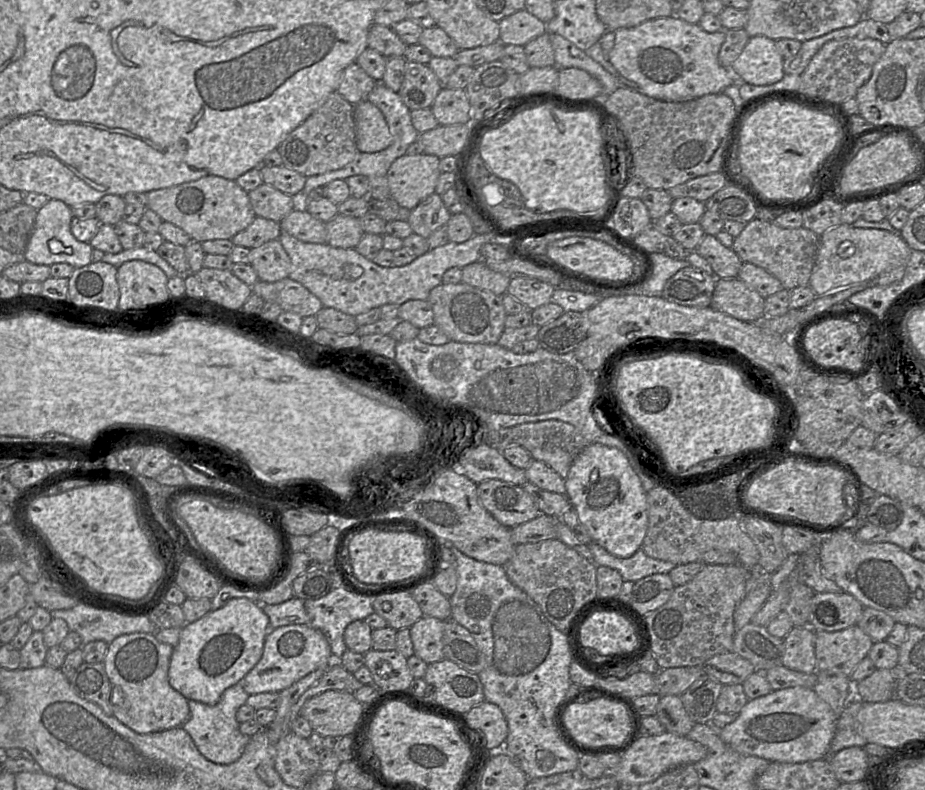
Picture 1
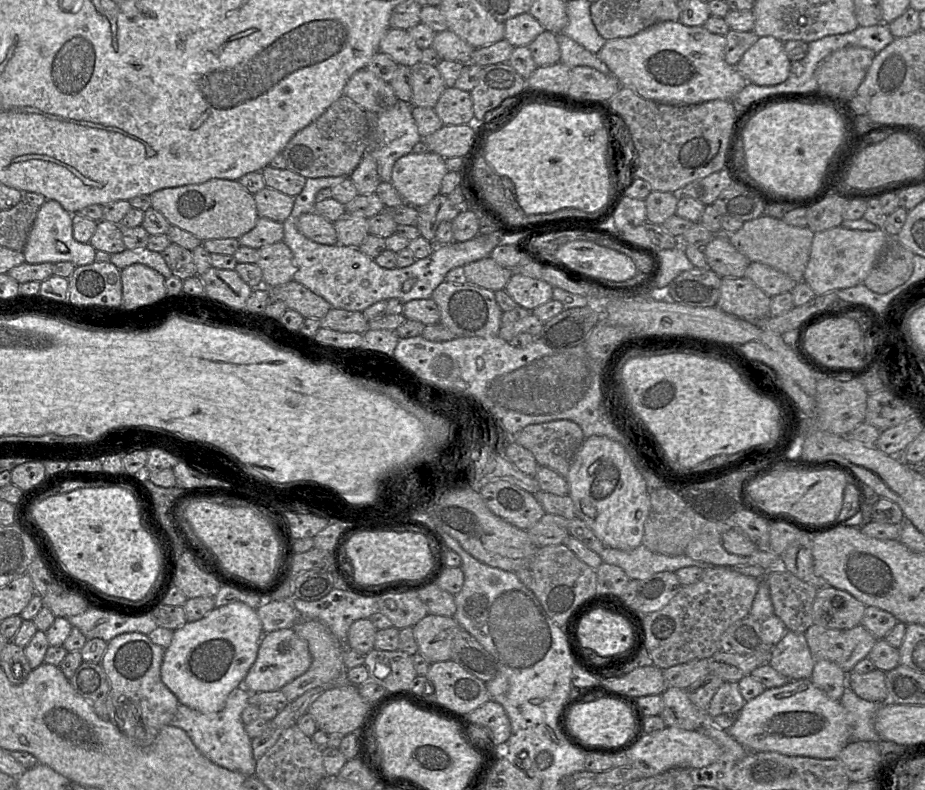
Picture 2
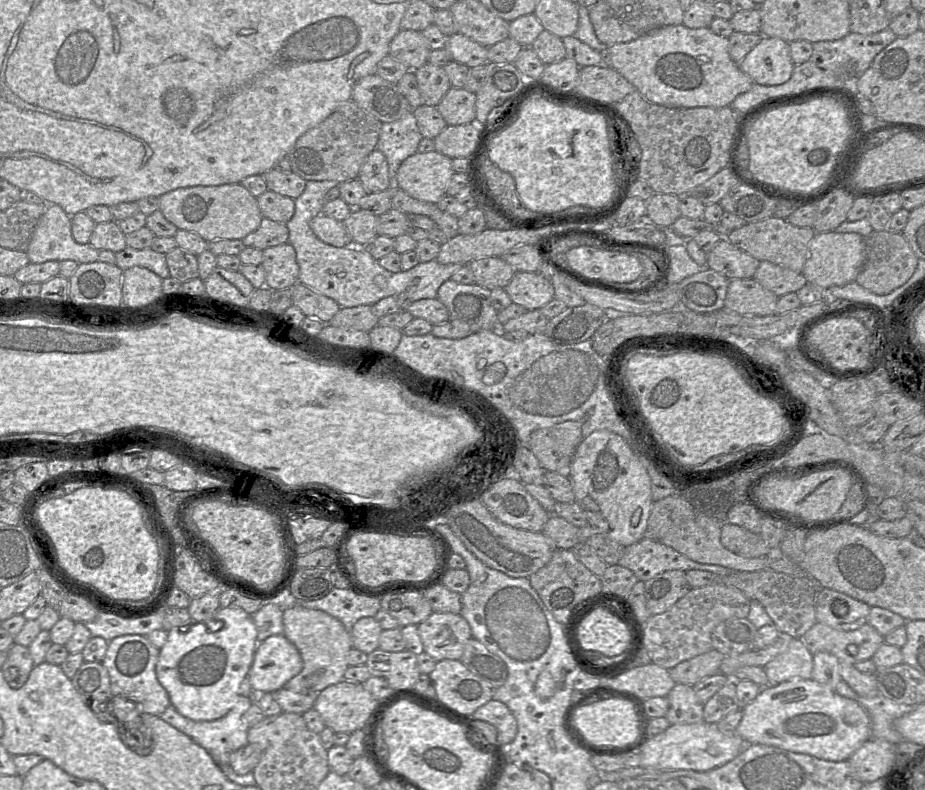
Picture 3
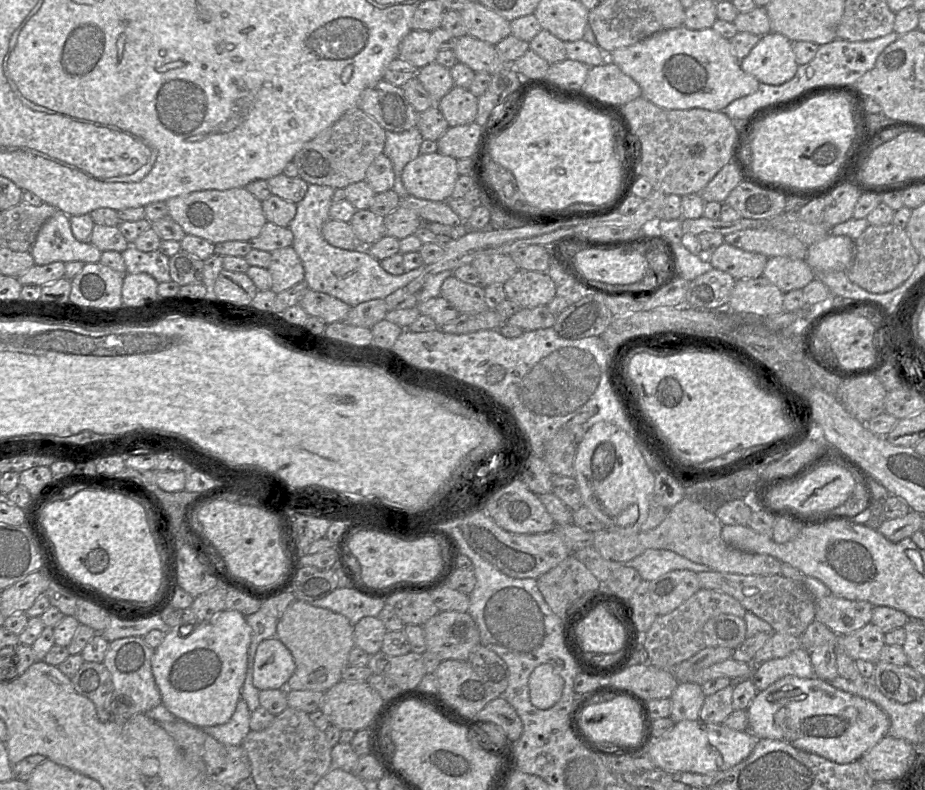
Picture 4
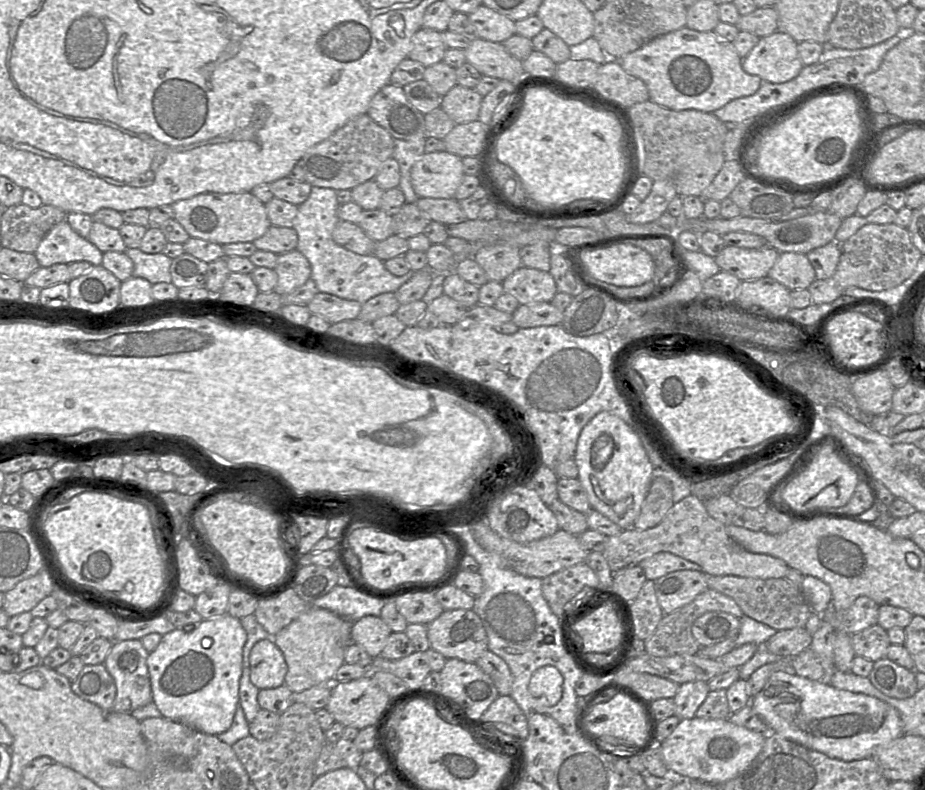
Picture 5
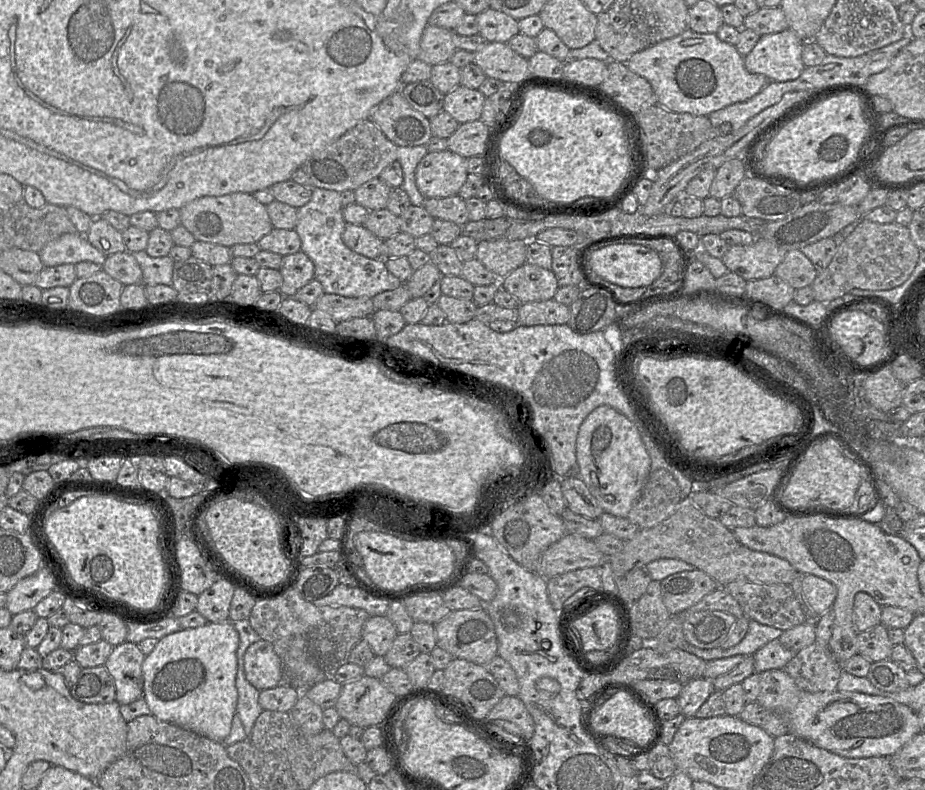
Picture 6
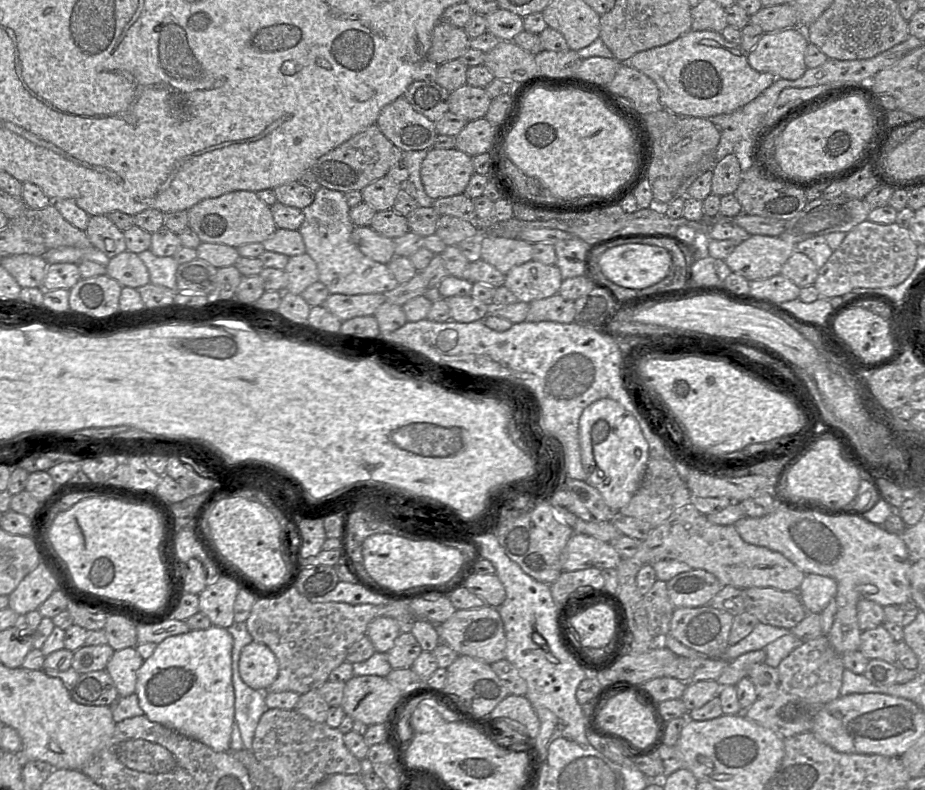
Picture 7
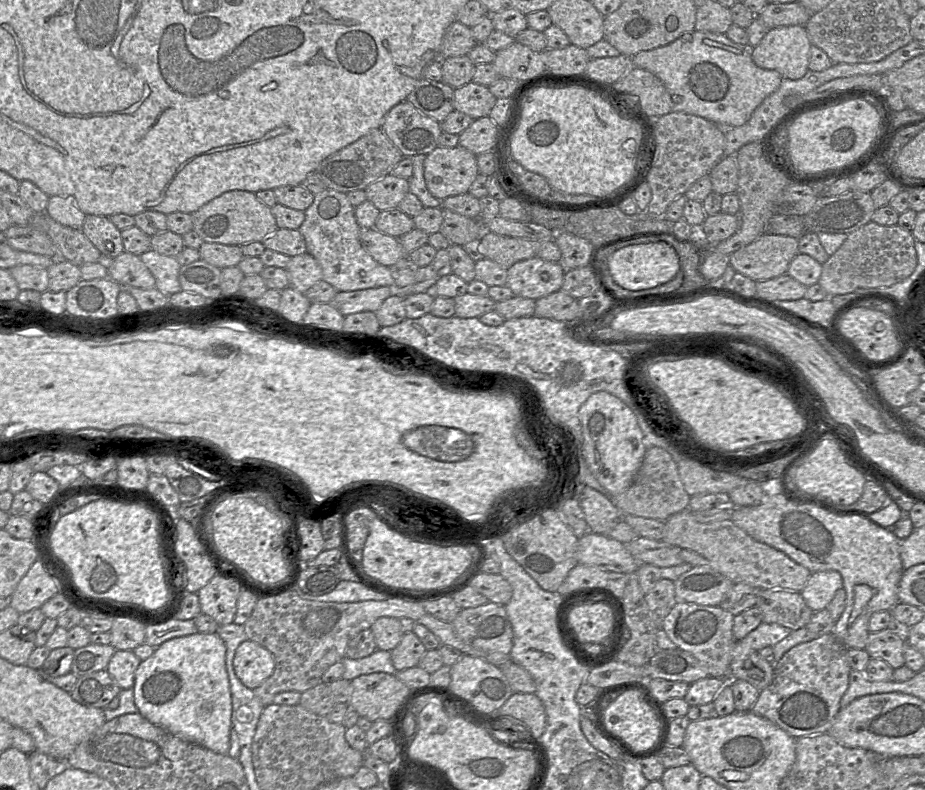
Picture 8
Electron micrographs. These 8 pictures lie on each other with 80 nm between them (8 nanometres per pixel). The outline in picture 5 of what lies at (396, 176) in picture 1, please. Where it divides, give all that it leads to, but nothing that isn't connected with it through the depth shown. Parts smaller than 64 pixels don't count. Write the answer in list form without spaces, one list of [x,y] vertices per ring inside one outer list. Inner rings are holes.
[[[446,150],[424,153],[410,171],[418,198],[454,198],[463,176],[462,158]]]

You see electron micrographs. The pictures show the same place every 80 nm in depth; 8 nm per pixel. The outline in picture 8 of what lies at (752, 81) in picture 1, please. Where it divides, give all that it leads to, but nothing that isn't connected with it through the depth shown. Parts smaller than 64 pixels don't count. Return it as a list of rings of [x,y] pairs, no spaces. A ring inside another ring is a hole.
[[[780,26],[769,29],[751,55],[758,67],[798,80],[809,70],[811,46],[805,26]]]

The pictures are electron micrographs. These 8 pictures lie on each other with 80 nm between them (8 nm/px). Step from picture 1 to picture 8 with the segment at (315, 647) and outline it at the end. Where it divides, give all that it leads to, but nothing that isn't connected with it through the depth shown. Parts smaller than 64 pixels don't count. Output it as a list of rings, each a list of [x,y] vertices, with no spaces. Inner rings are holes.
[[[247,639],[238,646],[233,667],[243,685],[253,690],[273,673],[275,660],[268,649]]]

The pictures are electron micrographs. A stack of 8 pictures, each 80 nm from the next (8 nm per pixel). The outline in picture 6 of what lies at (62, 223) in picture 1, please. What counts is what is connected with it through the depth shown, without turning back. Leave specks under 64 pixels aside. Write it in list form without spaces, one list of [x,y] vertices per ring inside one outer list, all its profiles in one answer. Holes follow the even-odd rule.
[[[68,233],[49,242],[40,252],[44,267],[62,264],[76,265],[80,262],[94,262],[102,266],[106,256],[96,249],[83,234]]]

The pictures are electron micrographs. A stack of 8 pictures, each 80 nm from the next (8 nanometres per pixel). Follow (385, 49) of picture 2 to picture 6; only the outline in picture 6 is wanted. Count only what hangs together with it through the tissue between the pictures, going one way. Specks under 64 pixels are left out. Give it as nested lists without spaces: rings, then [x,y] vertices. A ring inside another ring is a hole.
[[[427,25],[422,33],[417,58],[431,66],[449,61],[457,50],[454,30]]]

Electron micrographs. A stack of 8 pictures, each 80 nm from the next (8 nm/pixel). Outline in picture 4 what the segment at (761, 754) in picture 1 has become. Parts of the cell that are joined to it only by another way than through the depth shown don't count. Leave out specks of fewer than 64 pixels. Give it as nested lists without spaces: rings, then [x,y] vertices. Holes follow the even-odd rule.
[[[788,675],[758,692],[746,709],[748,731],[757,739],[775,739],[837,764],[861,759],[888,735],[890,719],[875,703],[839,690],[817,677]]]

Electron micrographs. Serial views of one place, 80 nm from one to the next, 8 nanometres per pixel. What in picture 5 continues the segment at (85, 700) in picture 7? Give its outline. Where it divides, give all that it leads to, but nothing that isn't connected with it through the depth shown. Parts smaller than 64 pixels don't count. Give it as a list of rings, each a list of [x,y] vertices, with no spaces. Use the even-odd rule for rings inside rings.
[[[104,663],[84,665],[78,677],[71,683],[72,691],[104,711],[114,711],[116,684]]]

